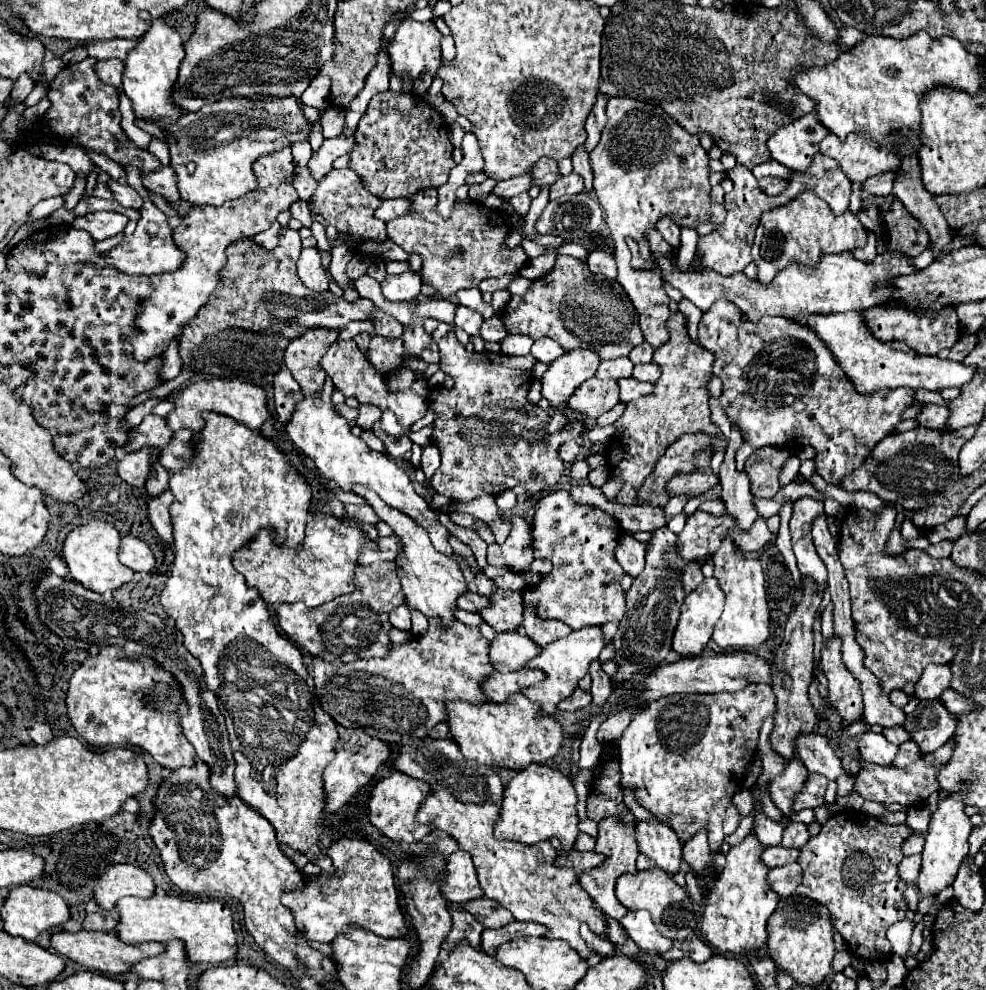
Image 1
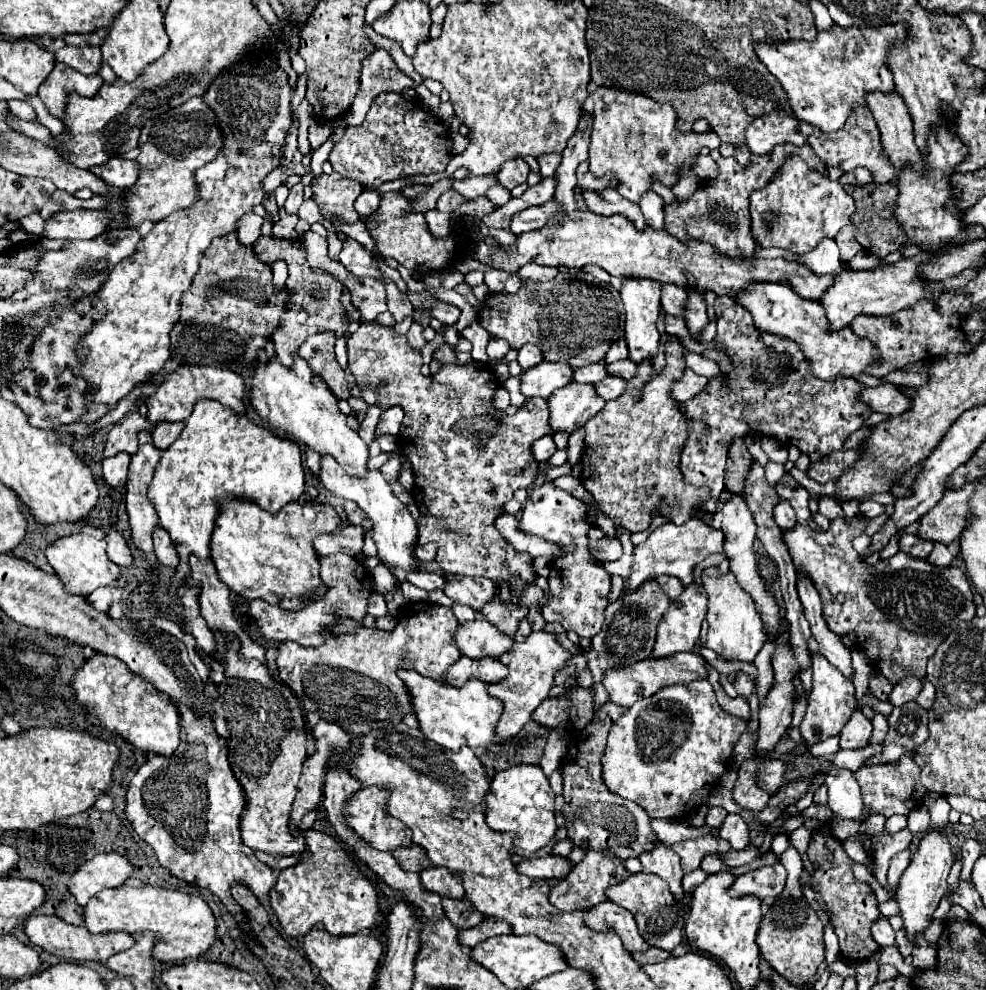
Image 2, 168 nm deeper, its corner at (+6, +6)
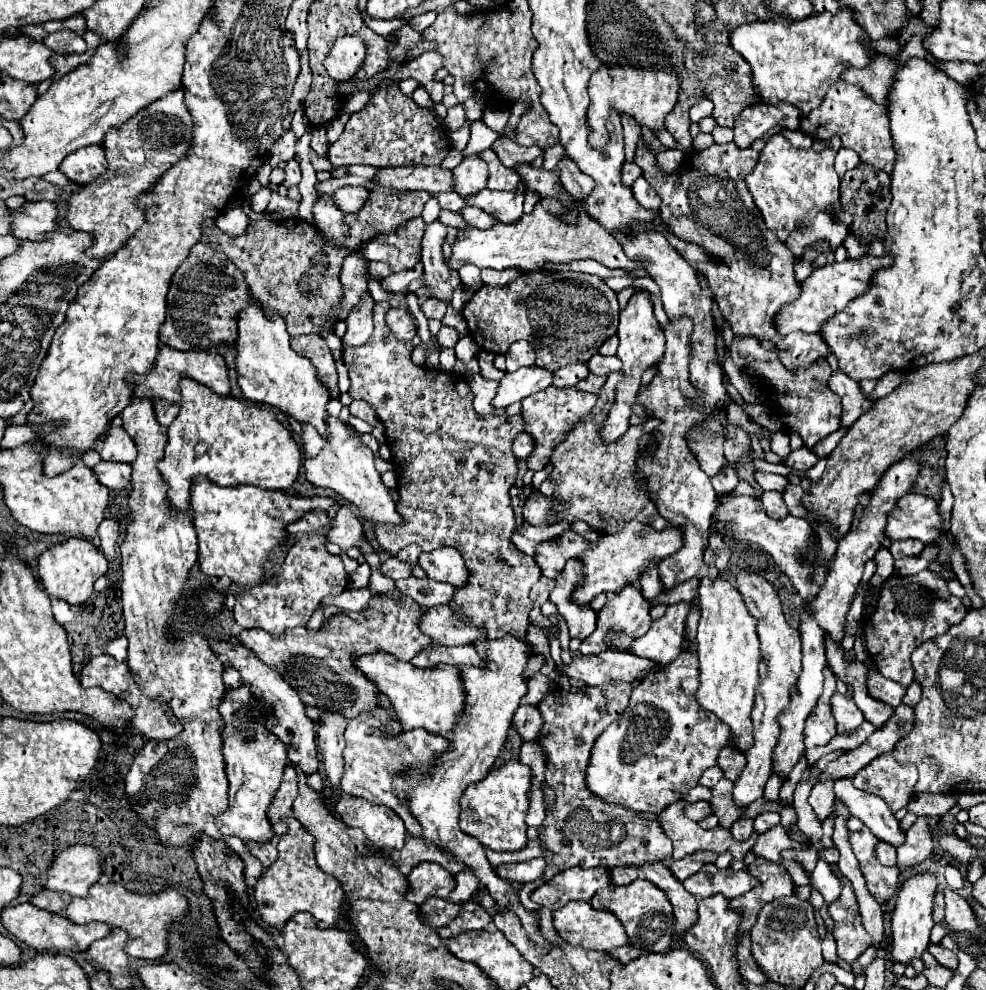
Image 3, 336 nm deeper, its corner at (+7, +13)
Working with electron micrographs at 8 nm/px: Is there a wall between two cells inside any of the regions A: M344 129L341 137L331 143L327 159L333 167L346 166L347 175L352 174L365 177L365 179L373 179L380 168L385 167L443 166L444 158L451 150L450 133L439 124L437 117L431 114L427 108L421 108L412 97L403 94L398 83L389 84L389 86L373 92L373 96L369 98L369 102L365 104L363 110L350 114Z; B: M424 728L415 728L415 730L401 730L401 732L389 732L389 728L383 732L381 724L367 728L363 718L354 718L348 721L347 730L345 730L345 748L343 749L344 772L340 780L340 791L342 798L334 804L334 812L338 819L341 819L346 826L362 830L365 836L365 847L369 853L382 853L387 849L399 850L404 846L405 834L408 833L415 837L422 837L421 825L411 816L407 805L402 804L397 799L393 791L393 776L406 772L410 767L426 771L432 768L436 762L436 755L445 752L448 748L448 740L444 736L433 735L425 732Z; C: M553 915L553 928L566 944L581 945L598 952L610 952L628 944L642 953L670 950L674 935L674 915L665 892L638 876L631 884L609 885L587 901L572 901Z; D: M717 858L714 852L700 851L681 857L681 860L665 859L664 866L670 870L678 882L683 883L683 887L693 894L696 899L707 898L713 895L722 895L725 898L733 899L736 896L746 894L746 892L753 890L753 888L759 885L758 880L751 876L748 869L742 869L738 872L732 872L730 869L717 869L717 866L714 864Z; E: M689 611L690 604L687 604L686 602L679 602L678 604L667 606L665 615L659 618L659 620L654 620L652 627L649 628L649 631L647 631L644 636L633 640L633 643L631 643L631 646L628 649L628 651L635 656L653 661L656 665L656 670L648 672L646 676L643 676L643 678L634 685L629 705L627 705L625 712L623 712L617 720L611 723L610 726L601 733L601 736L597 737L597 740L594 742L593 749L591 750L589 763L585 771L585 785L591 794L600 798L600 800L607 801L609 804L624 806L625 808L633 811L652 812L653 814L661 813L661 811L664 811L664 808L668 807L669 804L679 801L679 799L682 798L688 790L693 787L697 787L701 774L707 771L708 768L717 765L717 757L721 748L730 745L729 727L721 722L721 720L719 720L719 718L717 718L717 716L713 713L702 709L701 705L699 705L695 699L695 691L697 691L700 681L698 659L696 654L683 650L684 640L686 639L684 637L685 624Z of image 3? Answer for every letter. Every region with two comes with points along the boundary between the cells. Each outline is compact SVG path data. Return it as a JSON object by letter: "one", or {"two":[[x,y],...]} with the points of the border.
{"A":{"two":[[345,165],[347,163],[357,163],[377,166],[379,168]]},"B":{"two":[[342,794],[363,797],[371,804],[381,804],[392,809],[402,820],[407,832]]},"C":{"two":[[589,902],[593,908],[610,911],[620,921],[628,943]]},"D":{"two":[[713,863],[706,863],[689,875],[683,882]]},"E":{"two":[[682,649],[670,663],[656,669]]}}

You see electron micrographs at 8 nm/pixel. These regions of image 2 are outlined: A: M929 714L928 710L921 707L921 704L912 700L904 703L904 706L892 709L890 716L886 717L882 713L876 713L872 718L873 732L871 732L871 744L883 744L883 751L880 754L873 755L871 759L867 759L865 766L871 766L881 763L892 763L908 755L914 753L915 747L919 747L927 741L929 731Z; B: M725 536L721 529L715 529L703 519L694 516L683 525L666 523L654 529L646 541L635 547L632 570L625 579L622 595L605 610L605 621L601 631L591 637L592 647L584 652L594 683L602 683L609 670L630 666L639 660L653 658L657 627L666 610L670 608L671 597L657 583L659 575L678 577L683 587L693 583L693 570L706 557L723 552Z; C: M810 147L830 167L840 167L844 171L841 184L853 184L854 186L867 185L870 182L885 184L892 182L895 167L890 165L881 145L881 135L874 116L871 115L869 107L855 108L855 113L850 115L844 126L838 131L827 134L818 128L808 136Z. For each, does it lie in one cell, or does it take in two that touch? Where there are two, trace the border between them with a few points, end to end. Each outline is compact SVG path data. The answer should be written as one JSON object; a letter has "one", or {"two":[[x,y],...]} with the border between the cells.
{"A":{"two":[[887,717],[888,730],[882,739],[883,743]]},"B":{"two":[[654,580],[650,578],[634,590],[624,589]]},"C":{"two":[[844,174],[854,168],[864,167],[869,172],[872,181]]}}

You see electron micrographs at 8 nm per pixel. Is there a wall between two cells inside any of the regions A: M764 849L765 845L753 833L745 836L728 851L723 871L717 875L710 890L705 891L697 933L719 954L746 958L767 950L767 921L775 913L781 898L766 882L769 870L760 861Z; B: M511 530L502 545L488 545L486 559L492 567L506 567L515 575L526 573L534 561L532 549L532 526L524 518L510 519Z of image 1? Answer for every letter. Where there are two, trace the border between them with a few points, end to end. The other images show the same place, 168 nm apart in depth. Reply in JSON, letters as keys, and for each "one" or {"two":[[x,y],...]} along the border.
{"A":"one","B":"one"}

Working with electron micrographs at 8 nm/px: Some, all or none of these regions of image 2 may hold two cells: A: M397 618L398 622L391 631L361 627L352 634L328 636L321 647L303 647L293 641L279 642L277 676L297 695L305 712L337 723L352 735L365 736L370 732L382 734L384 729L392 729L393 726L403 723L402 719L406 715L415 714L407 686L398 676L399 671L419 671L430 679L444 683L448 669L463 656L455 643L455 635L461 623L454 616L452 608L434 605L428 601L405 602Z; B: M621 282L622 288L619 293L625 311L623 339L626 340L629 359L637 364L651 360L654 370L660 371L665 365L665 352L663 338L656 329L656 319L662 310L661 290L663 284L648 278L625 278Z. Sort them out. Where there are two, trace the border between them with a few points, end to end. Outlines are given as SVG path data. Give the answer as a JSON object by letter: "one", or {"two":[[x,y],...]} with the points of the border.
{"A":"one","B":"one"}

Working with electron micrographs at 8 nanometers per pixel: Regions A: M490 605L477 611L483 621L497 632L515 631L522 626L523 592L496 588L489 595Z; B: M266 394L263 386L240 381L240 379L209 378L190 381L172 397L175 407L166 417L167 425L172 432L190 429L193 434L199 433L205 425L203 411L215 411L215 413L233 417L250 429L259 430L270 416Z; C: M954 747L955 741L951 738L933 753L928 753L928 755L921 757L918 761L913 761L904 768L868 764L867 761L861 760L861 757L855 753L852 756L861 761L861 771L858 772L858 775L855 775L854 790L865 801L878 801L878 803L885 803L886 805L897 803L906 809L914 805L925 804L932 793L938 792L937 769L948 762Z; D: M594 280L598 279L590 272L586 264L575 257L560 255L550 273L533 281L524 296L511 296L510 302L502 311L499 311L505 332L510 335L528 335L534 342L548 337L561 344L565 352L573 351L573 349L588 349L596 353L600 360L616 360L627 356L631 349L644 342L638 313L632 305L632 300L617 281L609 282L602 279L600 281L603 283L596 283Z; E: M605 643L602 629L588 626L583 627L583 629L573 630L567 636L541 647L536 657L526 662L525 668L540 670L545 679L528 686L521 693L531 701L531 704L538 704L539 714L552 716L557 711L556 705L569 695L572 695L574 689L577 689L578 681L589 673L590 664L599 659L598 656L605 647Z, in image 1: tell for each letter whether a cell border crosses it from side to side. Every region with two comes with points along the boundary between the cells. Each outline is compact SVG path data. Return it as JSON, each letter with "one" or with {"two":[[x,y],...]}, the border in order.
{"A":"one","B":"one","C":"one","D":"one","E":"one"}

